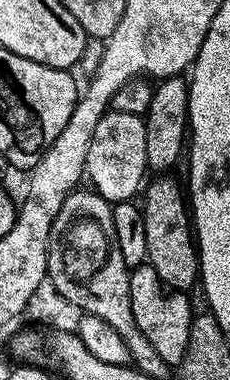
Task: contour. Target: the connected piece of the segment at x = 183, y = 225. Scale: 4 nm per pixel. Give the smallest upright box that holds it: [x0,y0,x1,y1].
[142,175,200,291]

